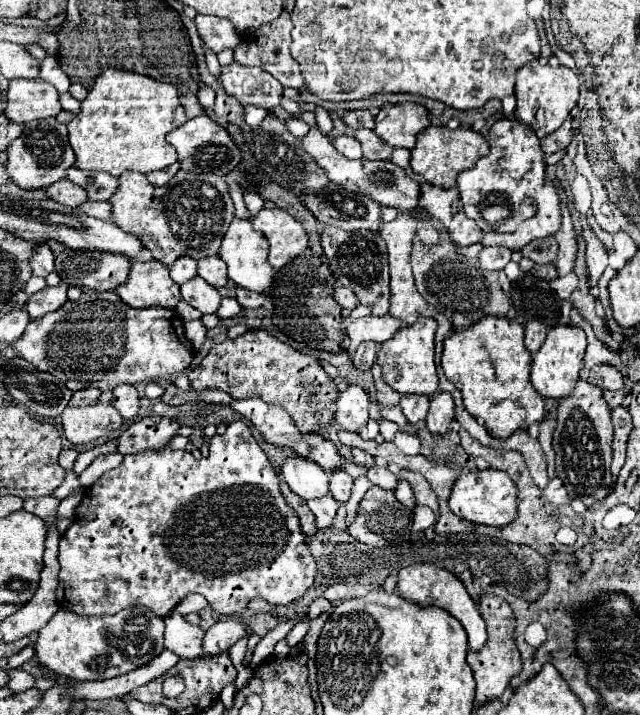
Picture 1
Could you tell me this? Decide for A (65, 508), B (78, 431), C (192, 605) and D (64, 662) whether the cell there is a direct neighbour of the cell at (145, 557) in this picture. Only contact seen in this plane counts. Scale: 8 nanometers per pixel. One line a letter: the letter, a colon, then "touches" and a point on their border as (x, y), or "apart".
A: touches (78, 504)
B: apart
C: touches (190, 594)
D: touches (113, 613)

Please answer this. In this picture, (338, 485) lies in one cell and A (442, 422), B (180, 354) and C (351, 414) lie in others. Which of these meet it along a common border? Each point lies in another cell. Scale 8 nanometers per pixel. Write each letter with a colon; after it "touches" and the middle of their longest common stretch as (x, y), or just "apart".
A: apart
B: apart
C: apart

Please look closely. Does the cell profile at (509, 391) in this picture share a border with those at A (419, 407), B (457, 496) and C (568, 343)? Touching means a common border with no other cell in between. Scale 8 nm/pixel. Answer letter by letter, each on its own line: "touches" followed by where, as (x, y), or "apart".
A: apart
B: apart
C: touches (530, 380)

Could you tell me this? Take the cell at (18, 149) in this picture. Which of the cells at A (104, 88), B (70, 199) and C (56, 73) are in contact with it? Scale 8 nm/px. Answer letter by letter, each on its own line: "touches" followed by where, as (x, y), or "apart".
A: touches (71, 145)
B: touches (56, 181)
C: apart

